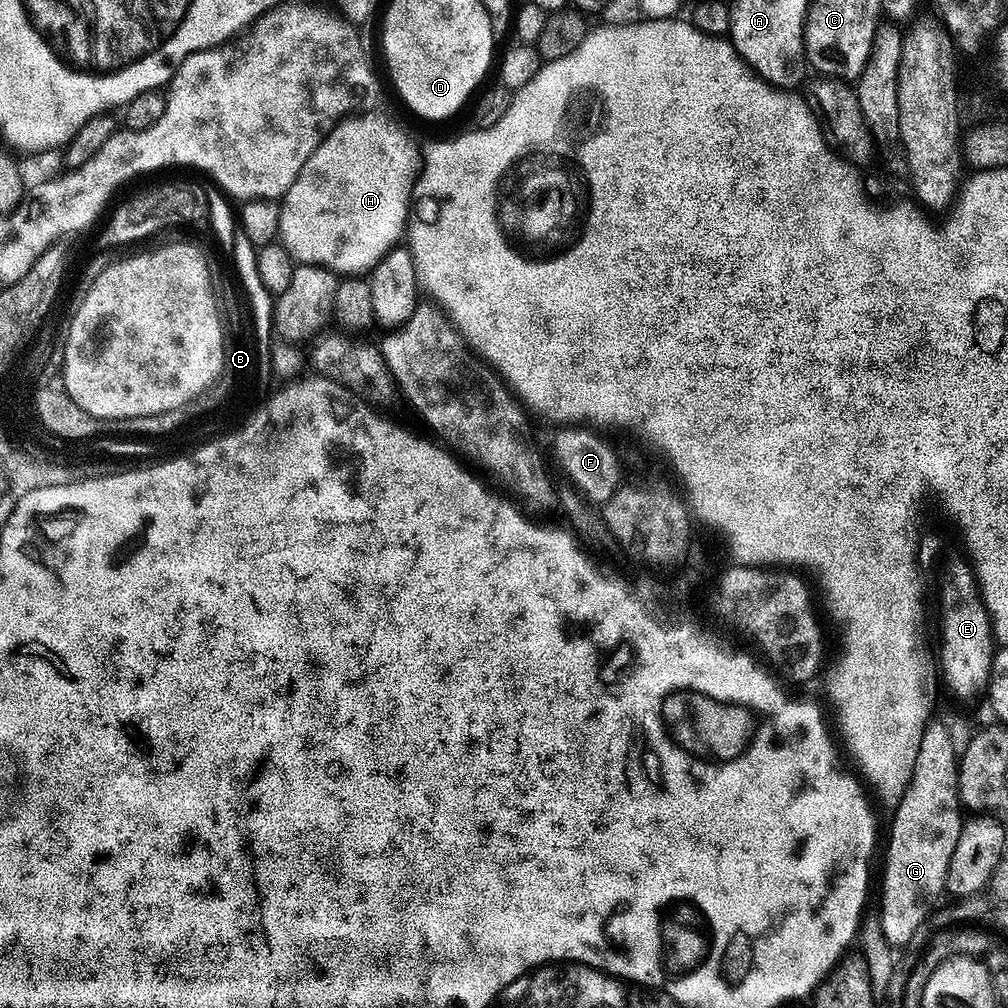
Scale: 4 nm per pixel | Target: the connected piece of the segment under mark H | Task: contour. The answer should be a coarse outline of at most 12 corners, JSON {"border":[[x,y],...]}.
{"border":[[331,128],[280,204],[293,261],[367,273],[401,241],[421,151]]}

